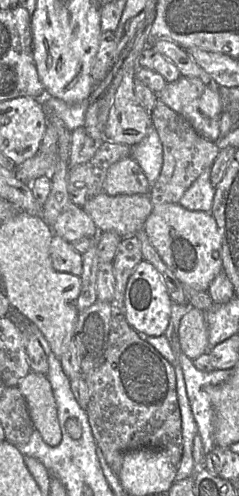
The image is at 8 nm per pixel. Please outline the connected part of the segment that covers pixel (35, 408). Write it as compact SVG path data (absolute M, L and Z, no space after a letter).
M31 370L17 388L26 400L34 428L48 445L58 445L62 434L50 381L45 375Z

